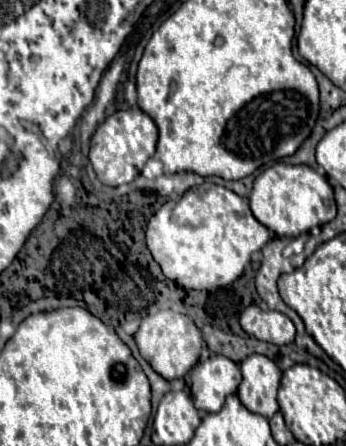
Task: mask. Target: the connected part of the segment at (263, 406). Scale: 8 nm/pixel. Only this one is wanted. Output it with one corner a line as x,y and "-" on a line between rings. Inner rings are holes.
252,354
240,362
242,382
238,386
240,402
254,414
272,418
278,412
278,384
282,370
262,354

